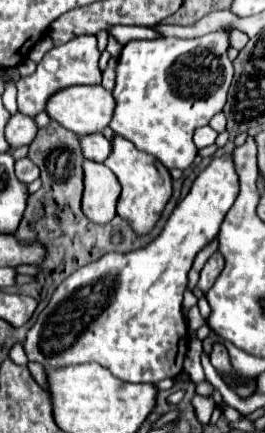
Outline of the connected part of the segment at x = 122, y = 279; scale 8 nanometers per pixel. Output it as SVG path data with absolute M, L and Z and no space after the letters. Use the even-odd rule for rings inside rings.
M224 154L212 160L210 166L198 174L188 196L178 202L156 240L128 254L110 252L100 260L76 270L56 288L48 306L38 314L34 326L26 334L24 350L28 360L52 368L98 362L122 382L152 384L164 378L180 376L184 354L190 342L186 318L182 314L182 292L188 286L188 272L196 254L216 238L218 228L224 220L224 212L230 210L236 196L238 176L232 164L232 154Z

